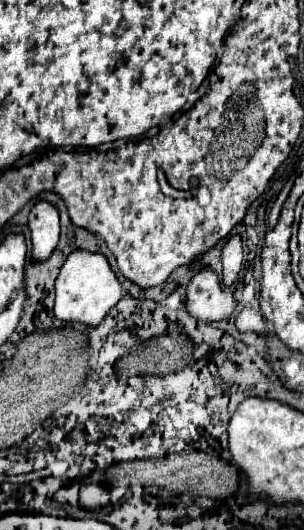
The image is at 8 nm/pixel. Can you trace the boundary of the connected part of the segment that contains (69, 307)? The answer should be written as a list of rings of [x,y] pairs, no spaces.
[[[72,250],[66,258],[60,274],[56,278],[56,304],[54,314],[60,320],[76,320],[90,326],[96,326],[104,320],[110,308],[122,298],[120,282],[110,270],[110,264],[104,254],[100,252],[86,252],[86,250]]]

